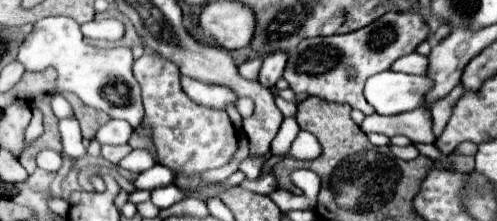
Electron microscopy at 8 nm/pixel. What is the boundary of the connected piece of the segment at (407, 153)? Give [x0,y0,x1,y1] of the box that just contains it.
[390,144,420,160]

